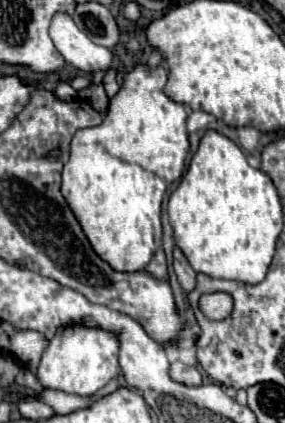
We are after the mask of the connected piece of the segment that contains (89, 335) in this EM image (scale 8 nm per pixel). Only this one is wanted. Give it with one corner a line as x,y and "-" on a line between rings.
72,323
66,327
60,327
50,339
48,347
44,349
40,367
38,367
38,381
46,389
60,389
74,395
92,395
98,389
102,389
112,377
118,375
118,333
100,329
100,327
88,327
84,323

